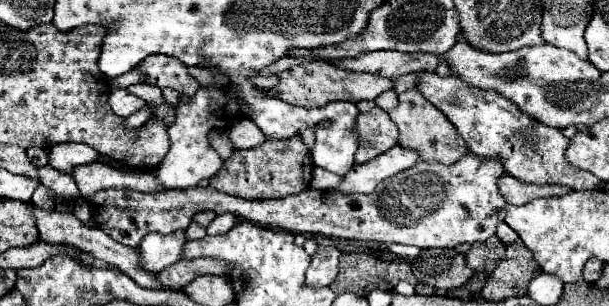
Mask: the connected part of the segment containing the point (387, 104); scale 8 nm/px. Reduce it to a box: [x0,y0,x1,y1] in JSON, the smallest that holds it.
[375,90,397,112]

